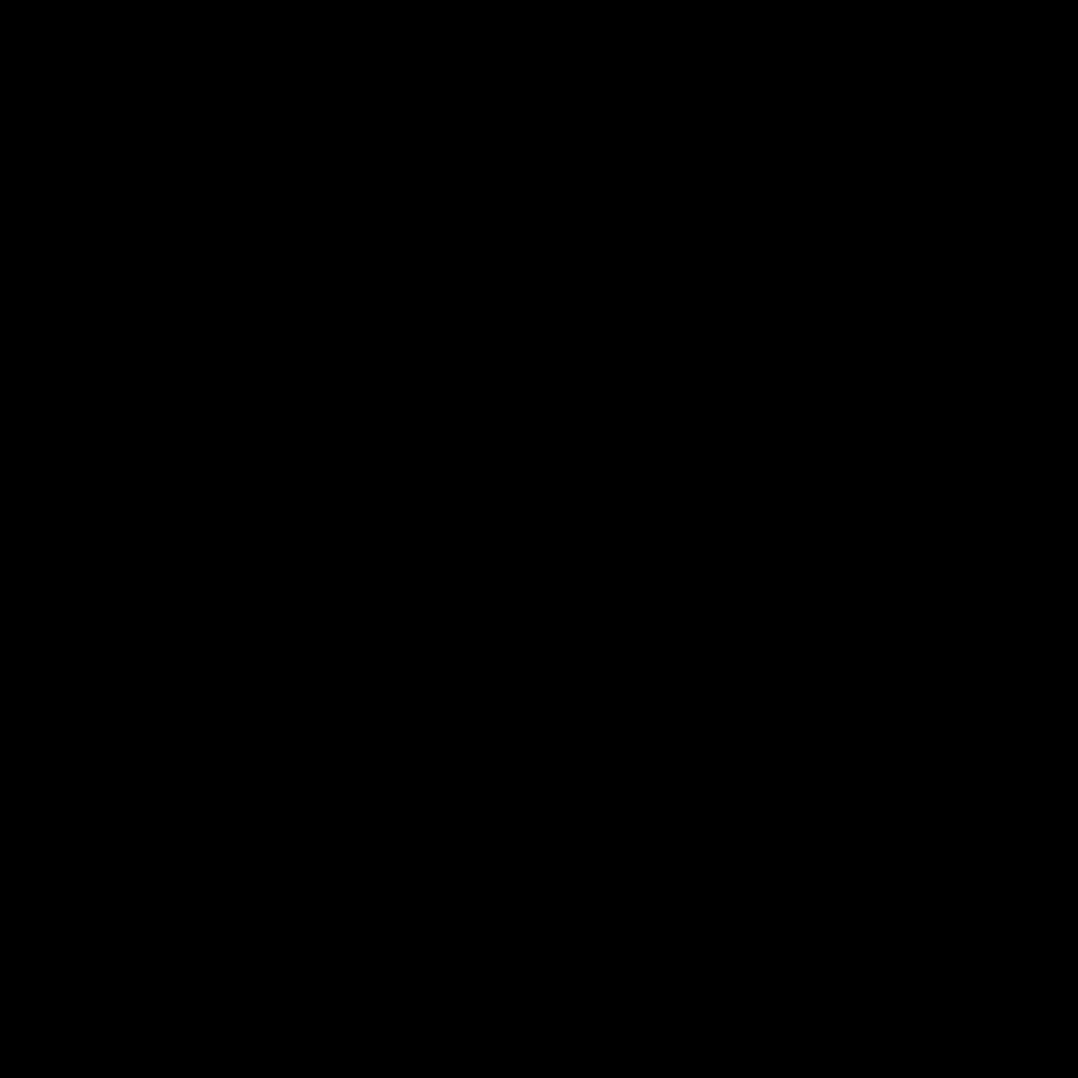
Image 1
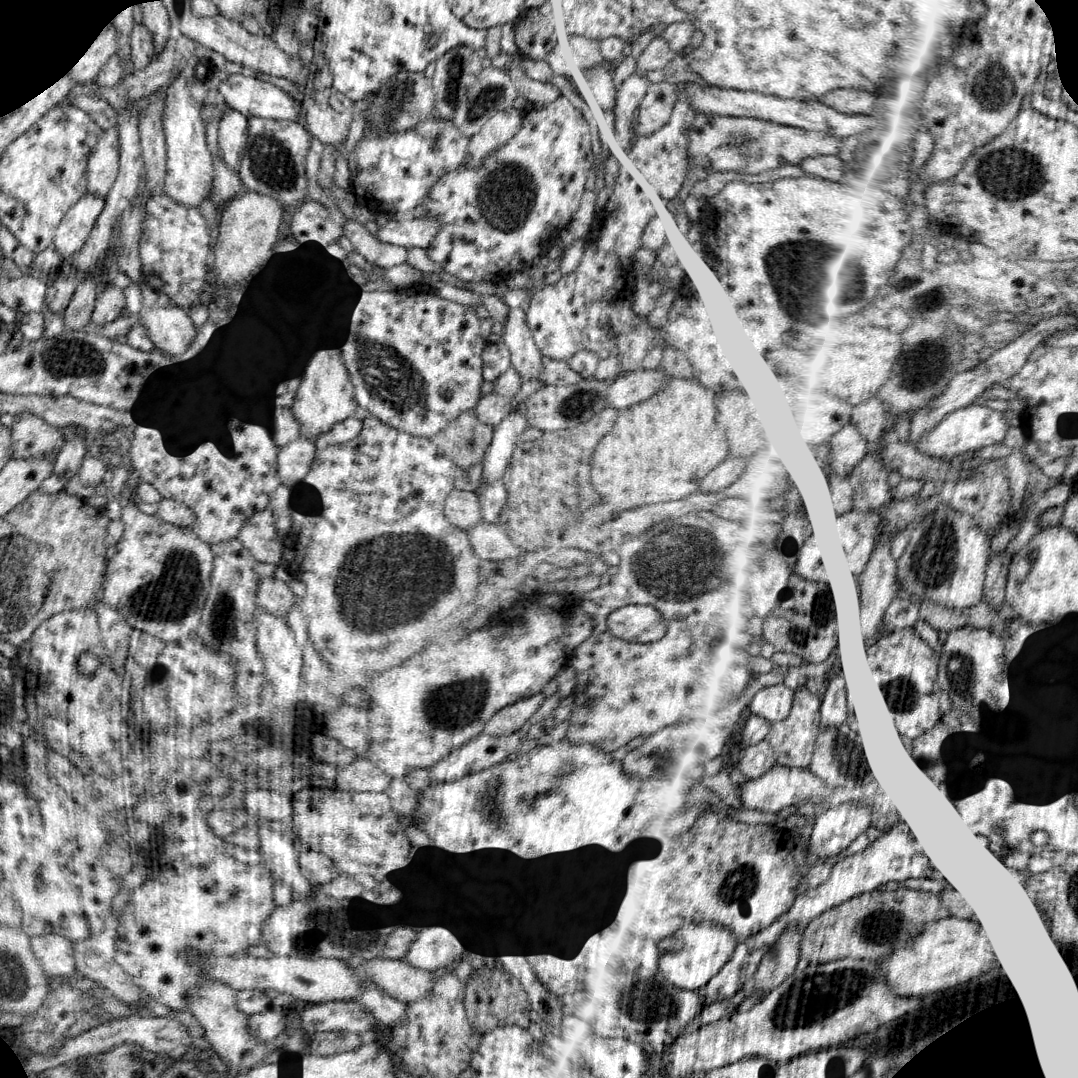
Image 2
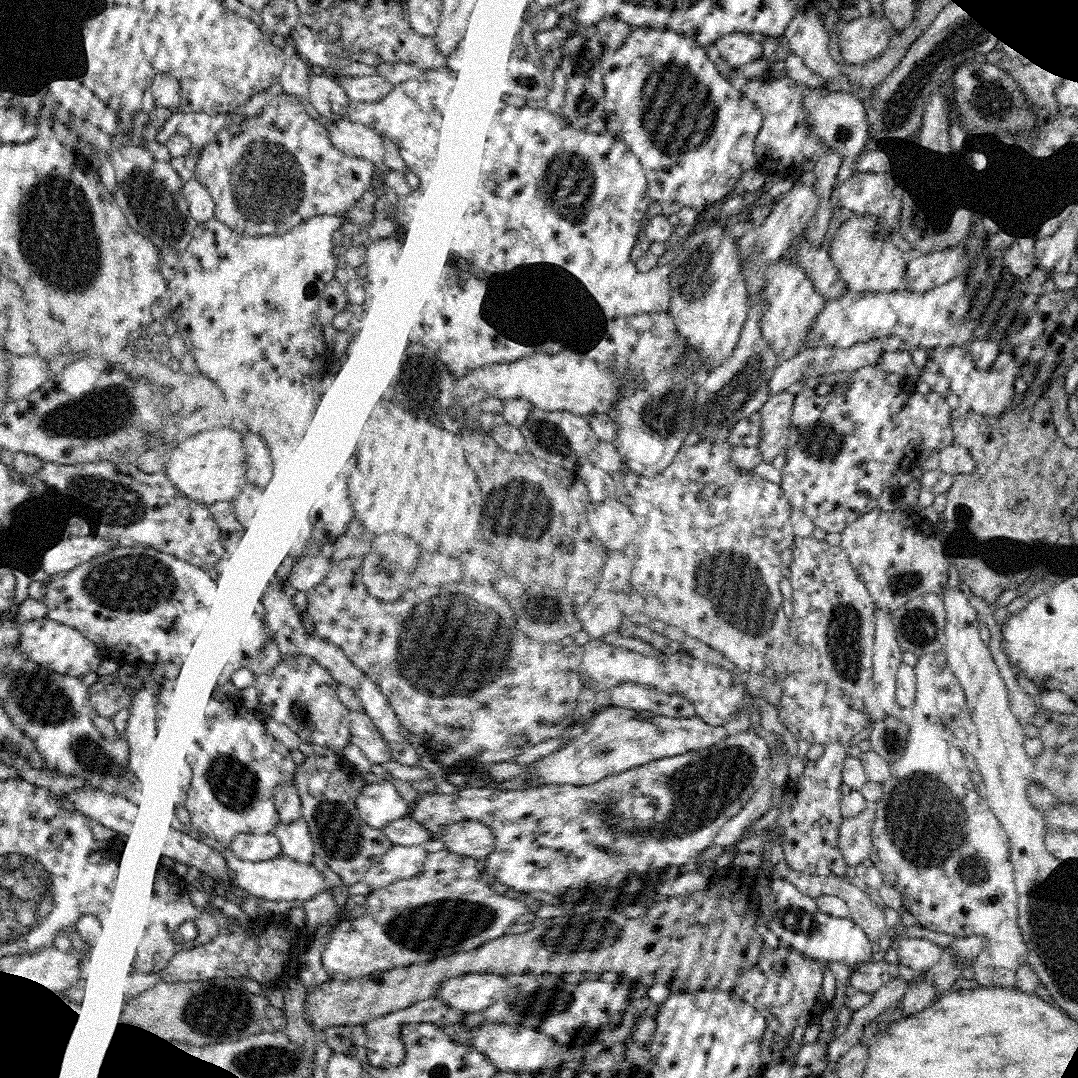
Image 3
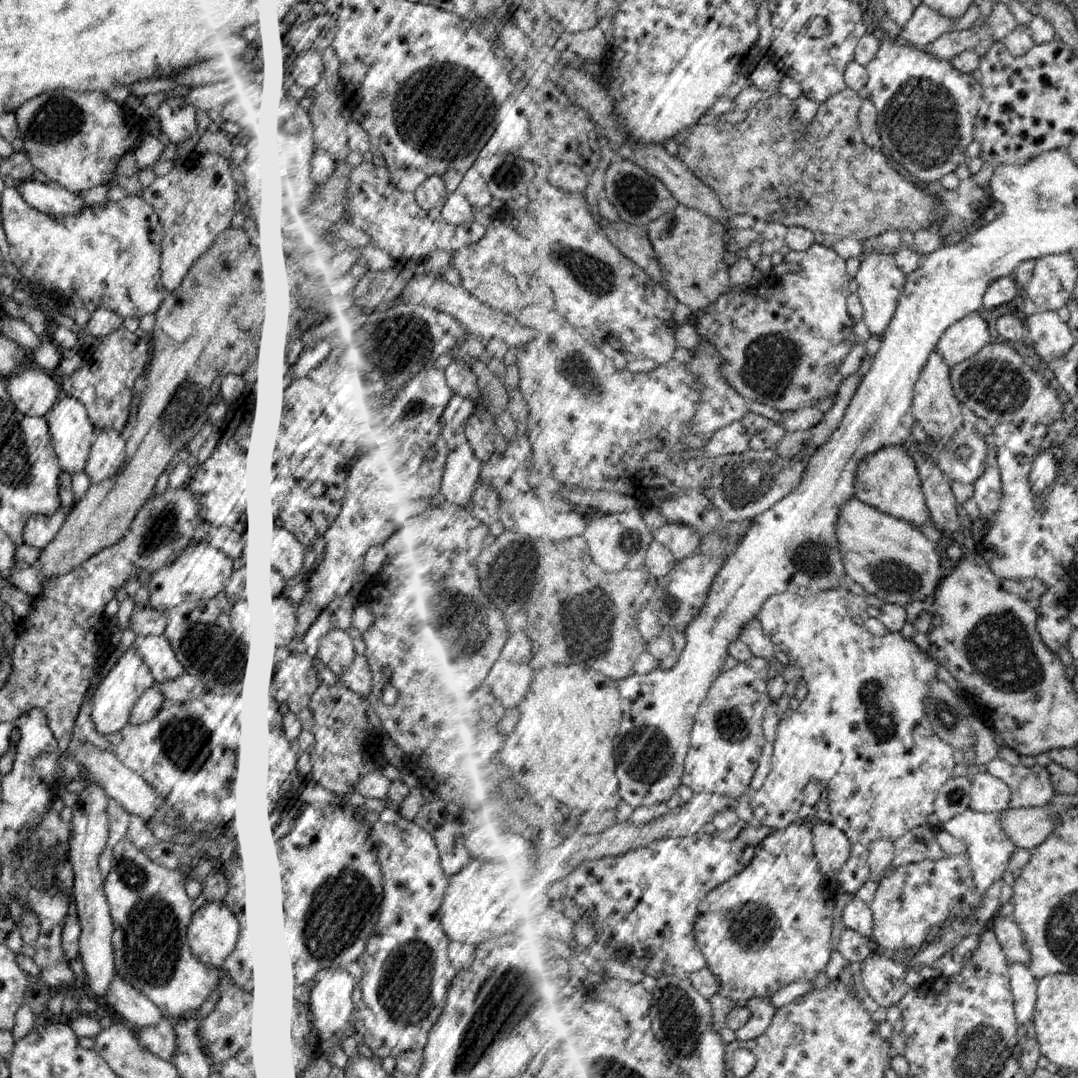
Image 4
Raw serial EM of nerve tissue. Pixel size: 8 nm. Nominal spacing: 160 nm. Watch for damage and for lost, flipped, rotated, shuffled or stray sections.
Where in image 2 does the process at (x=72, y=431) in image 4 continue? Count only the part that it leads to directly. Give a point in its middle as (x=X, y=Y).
(x=608, y=1061)

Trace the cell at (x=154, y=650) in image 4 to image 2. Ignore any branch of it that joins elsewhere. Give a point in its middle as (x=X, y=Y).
(x=834, y=709)

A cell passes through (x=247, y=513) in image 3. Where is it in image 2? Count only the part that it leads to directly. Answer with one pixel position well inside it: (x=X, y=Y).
(x=849, y=450)

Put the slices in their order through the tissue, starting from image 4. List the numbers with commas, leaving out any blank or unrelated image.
4, 3, 2

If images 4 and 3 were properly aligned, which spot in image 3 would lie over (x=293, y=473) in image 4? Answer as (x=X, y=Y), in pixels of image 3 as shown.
(x=556, y=838)

